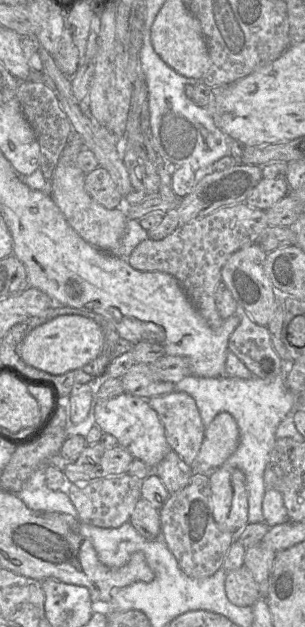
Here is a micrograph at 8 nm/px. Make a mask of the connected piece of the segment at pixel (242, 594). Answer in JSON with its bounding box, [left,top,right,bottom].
[225,565,260,606]

